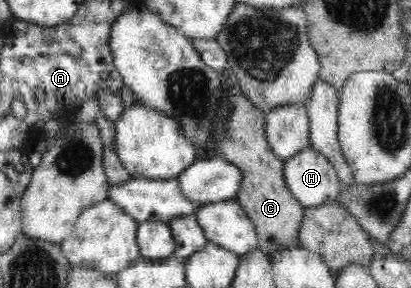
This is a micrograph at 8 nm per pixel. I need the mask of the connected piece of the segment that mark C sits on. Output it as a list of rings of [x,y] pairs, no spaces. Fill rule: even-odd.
[[[229,89],[229,101],[231,101],[231,113],[223,137],[216,142],[215,155],[223,157],[225,161],[241,170],[242,182],[235,199],[254,223],[259,250],[267,254],[270,259],[275,250],[287,246],[299,246],[299,227],[306,208],[286,186],[284,160],[277,157],[267,143],[266,113],[251,103],[242,89],[238,91]]]

